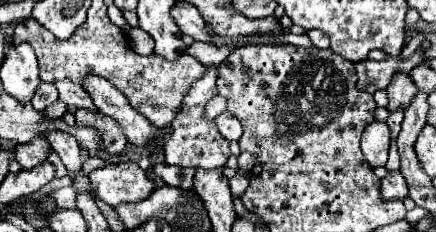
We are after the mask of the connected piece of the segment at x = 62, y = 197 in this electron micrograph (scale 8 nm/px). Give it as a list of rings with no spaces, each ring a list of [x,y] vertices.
[[[71,186],[55,190],[51,196],[55,198],[55,202],[57,202],[59,208],[77,208],[77,206],[75,206],[75,198],[77,198],[77,194],[75,194],[75,190],[73,190]]]

